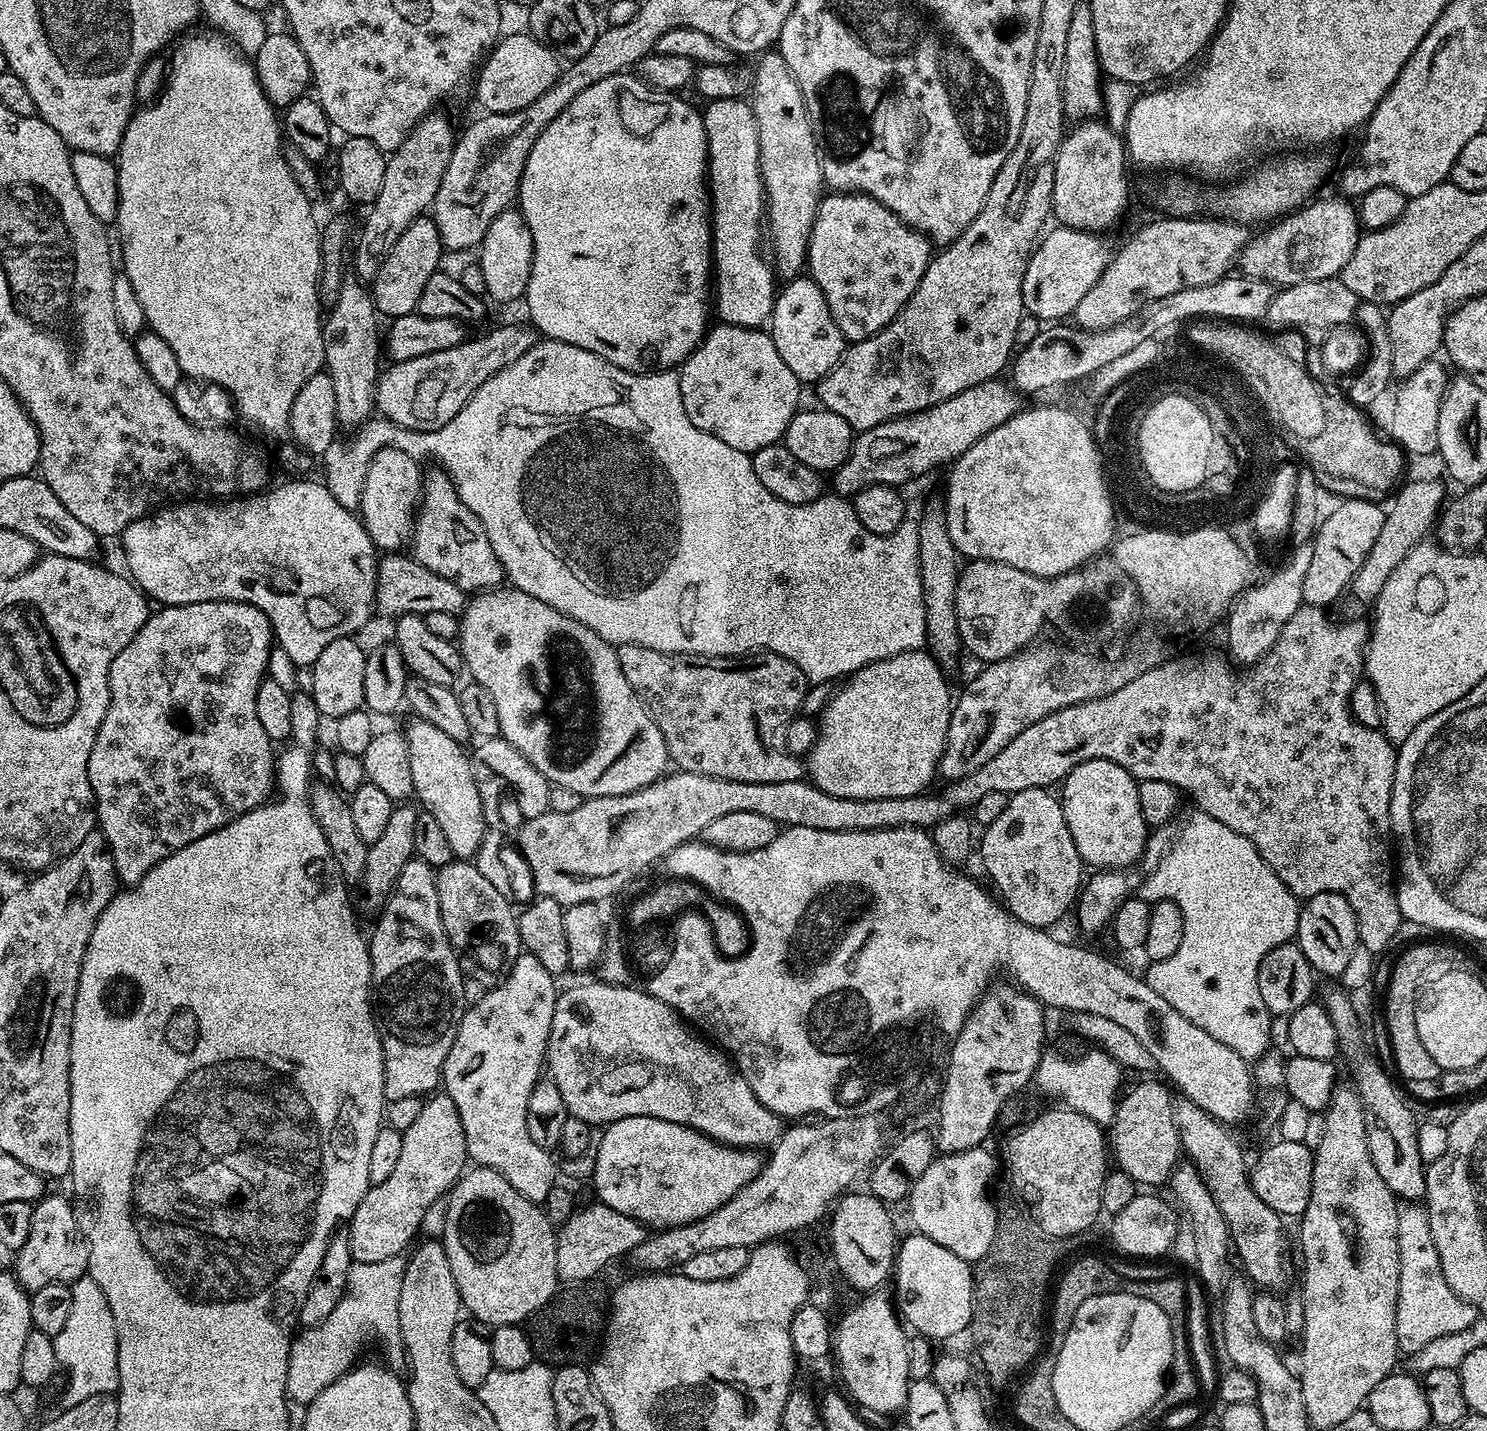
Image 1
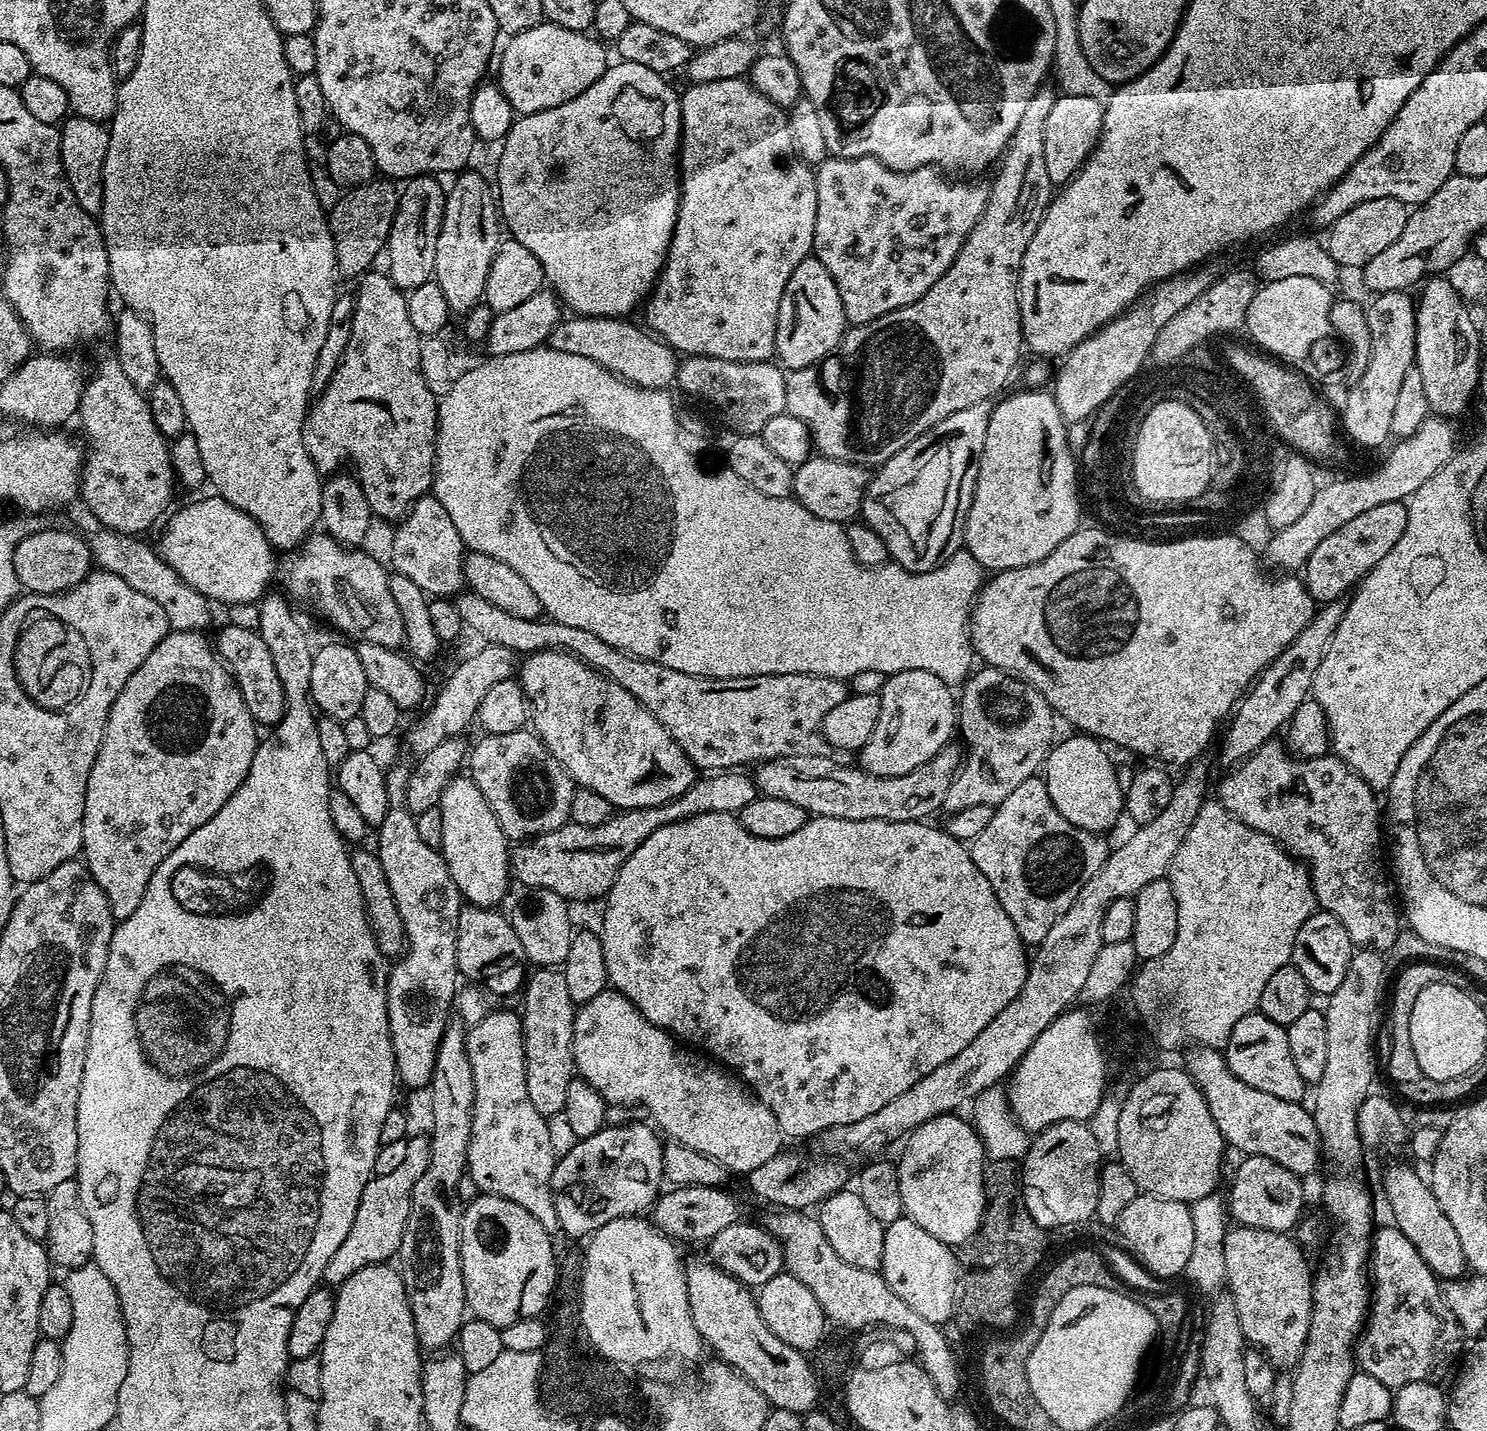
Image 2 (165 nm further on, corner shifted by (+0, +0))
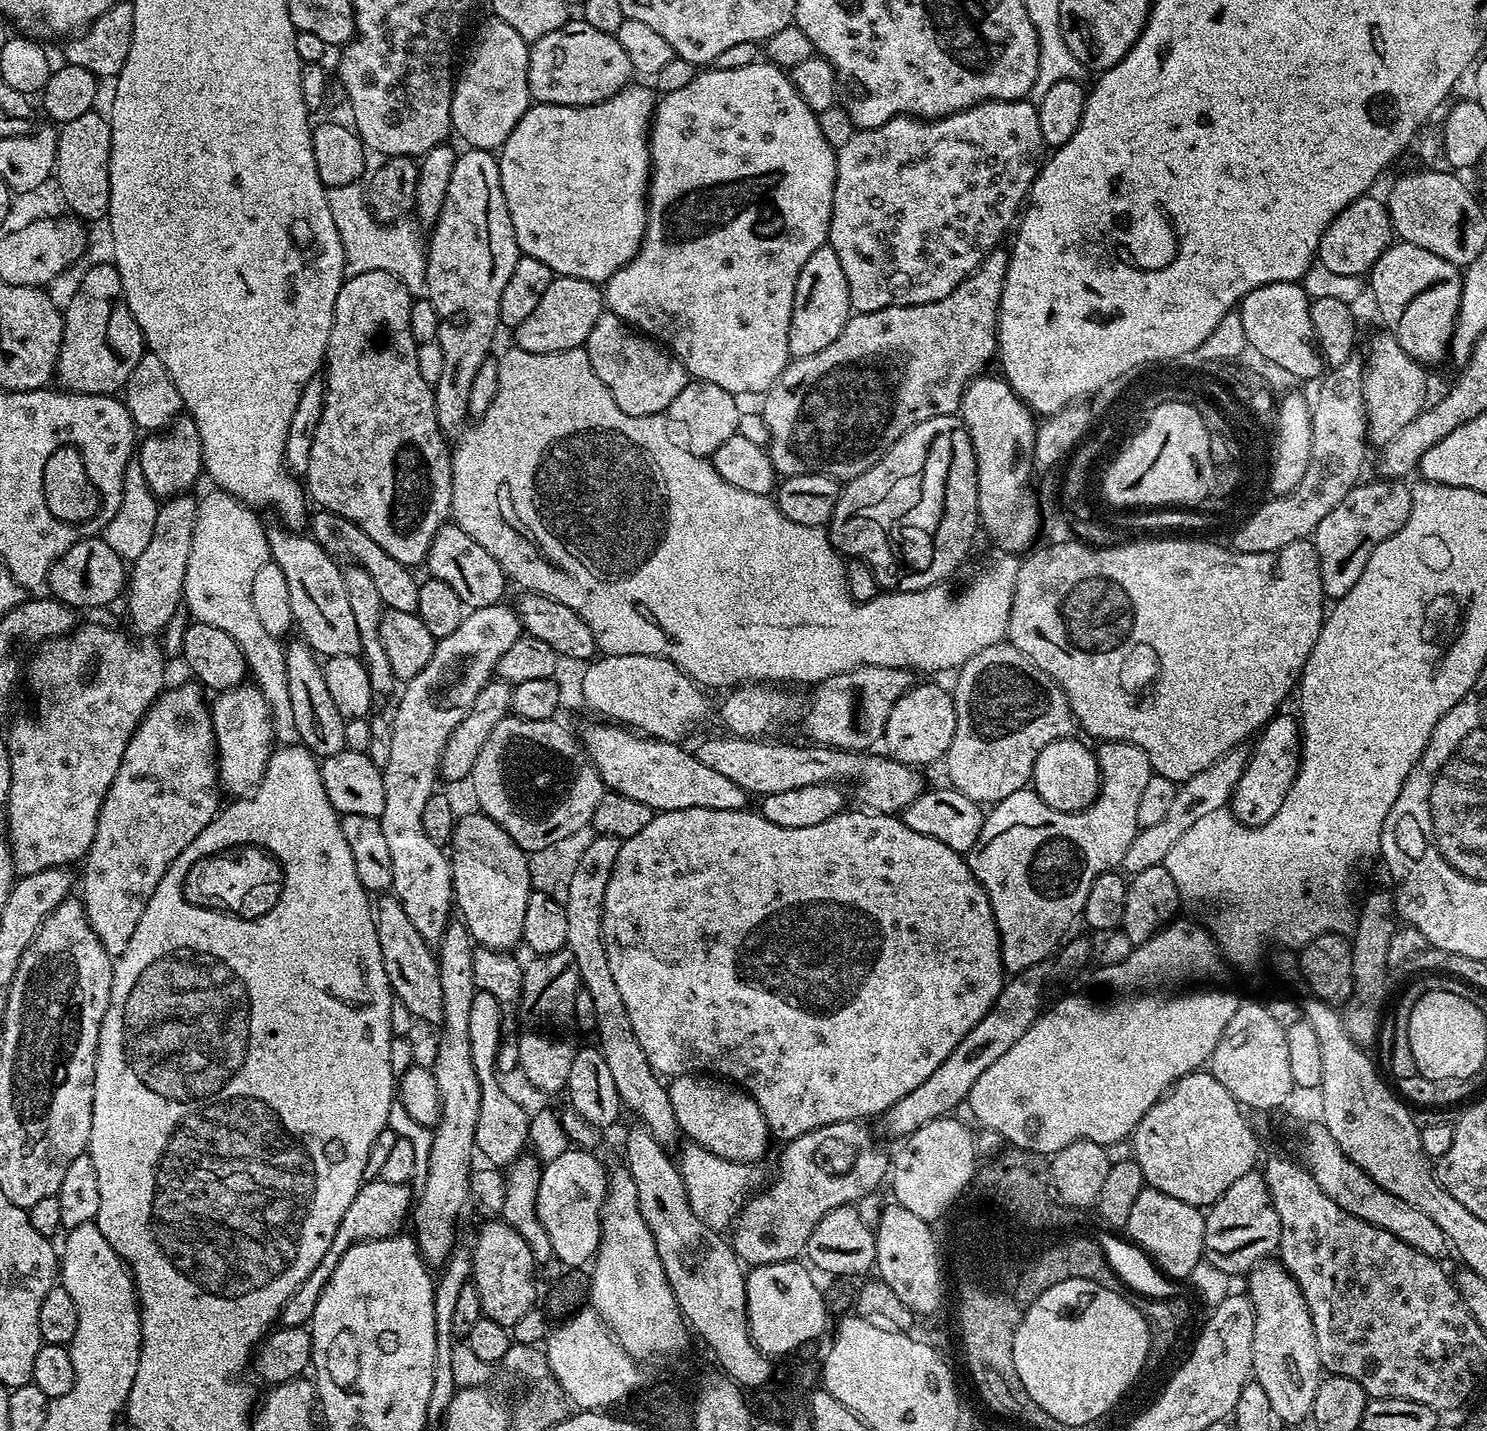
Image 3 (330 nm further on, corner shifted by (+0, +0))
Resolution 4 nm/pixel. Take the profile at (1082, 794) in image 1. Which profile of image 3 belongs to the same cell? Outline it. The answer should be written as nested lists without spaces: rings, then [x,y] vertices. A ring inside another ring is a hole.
[[[1076,739],[1050,742],[1034,762],[1031,787],[1040,795],[1042,802],[1059,812],[1081,812],[1094,803],[1100,792],[1100,767],[1095,751]]]

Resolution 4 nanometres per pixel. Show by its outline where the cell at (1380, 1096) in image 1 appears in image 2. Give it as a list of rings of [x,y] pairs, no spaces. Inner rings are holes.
[[[1392,1164],[1384,1172],[1384,1196],[1388,1199],[1388,1208],[1392,1211],[1391,1223],[1414,1245],[1414,1250],[1422,1254],[1422,1262],[1441,1281],[1461,1279],[1469,1271],[1468,1259],[1458,1242],[1458,1230],[1454,1230],[1450,1218],[1438,1206],[1434,1198],[1431,1183],[1426,1182],[1408,1164]]]

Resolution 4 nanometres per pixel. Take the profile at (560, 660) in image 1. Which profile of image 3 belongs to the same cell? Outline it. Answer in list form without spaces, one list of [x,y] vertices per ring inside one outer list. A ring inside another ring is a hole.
[[[592,722],[584,728],[582,747],[598,770],[605,789],[634,798],[634,802],[646,802],[656,812],[670,810],[738,810],[749,807],[750,793],[730,782],[710,766],[698,762],[698,758],[679,743],[671,740],[653,740],[631,728],[607,726]]]

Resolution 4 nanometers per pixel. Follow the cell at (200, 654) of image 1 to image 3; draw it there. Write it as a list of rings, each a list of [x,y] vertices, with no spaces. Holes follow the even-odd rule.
[[[191,683],[180,684],[177,688],[169,687],[161,692],[160,697],[149,706],[148,713],[141,718],[140,725],[132,732],[126,750],[122,754],[122,762],[118,766],[118,774],[114,774],[114,780],[110,782],[110,788],[100,807],[98,822],[94,830],[94,842],[88,848],[88,854],[82,861],[82,867],[84,867],[84,893],[82,893],[84,909],[94,934],[98,934],[102,946],[113,958],[120,956],[122,950],[126,950],[127,944],[130,943],[130,937],[134,935],[134,926],[138,926],[138,918],[142,918],[142,910],[146,910],[146,902],[150,902],[150,894],[154,894],[154,886],[158,886],[158,882],[162,882],[162,874],[166,874],[170,862],[174,862],[174,858],[178,858],[178,854],[182,854],[182,850],[186,850],[186,846],[190,846],[190,842],[194,842],[194,838],[198,838],[198,834],[202,834],[202,830],[206,830],[206,826],[212,821],[212,817],[216,815],[222,804],[222,799],[220,800],[222,792],[218,787],[216,735],[212,729],[210,704],[207,699],[204,701],[205,689],[199,683]]]

